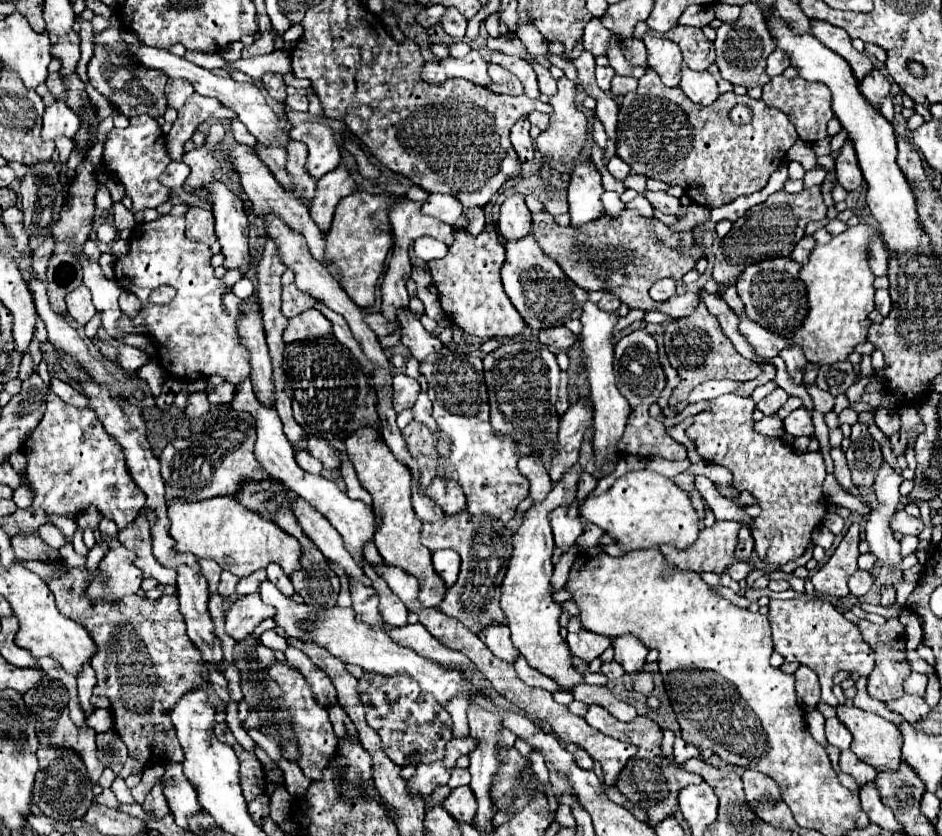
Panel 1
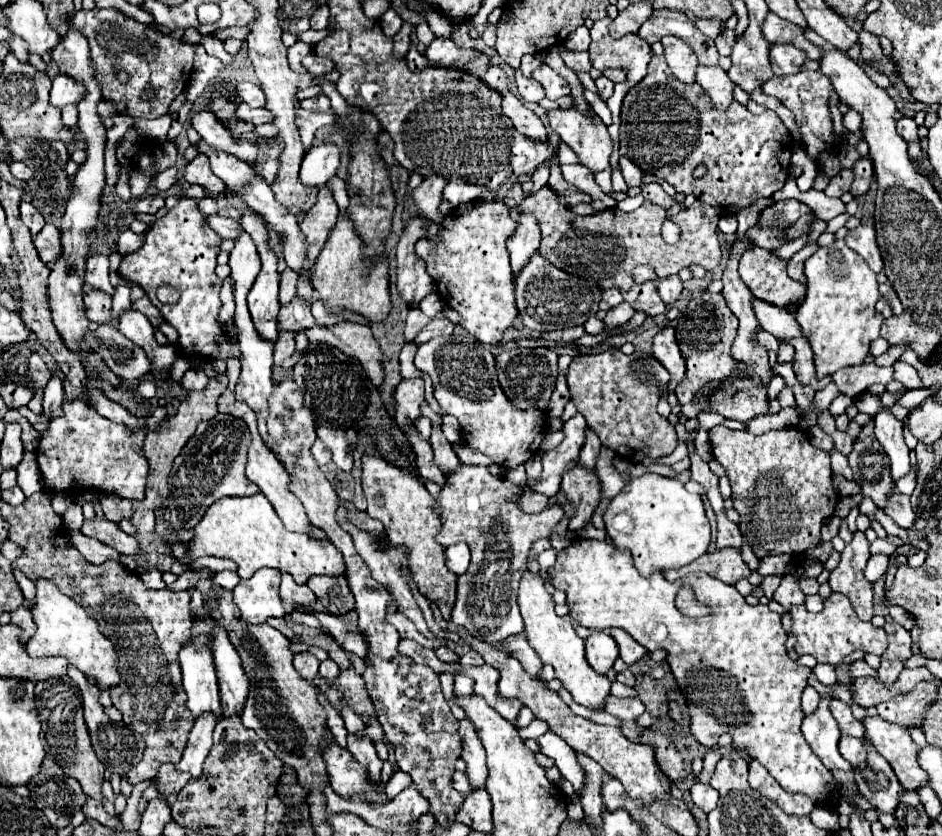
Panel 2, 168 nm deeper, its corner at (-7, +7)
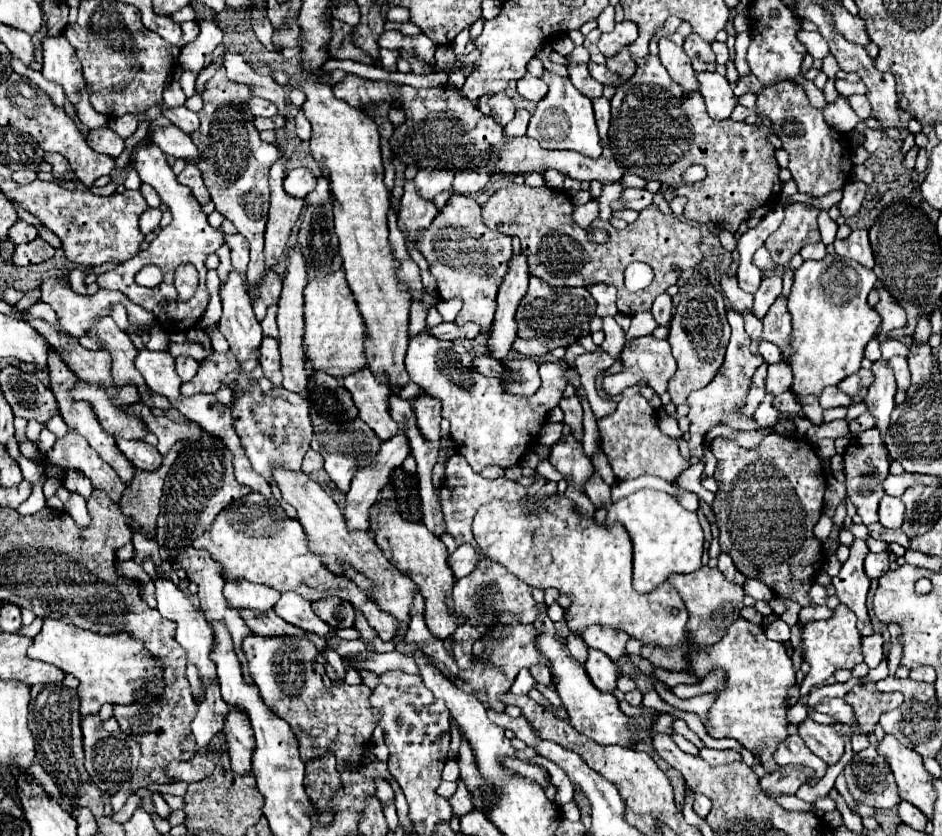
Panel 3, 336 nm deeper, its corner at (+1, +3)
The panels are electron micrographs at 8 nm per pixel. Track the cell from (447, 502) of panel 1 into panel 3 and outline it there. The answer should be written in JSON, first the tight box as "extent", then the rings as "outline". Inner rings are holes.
{"extent":[414,395,440,441],"outline":[[[418,395],[414,399],[414,413],[418,417],[418,427],[422,431],[422,435],[430,441],[438,441],[440,439],[440,403],[438,399],[430,397],[430,395]]]}

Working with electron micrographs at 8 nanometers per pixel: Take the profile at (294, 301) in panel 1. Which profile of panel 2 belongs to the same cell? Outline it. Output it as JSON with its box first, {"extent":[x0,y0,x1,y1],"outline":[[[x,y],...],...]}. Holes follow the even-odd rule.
{"extent":[278,295,314,333],"outline":[[[296,295],[288,305],[282,305],[280,315],[278,315],[278,323],[284,329],[290,329],[294,333],[298,333],[300,329],[306,329],[306,327],[314,325],[314,317],[312,317],[310,305],[306,301],[298,299],[298,295]]]}

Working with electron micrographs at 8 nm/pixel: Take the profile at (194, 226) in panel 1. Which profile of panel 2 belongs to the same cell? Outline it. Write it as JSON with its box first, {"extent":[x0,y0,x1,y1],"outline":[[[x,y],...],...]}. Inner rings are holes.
{"extent":[206,215,238,239],"outline":[[[208,215],[206,223],[222,237],[222,239],[236,239],[238,235],[238,223],[230,217],[222,217],[222,215]]]}

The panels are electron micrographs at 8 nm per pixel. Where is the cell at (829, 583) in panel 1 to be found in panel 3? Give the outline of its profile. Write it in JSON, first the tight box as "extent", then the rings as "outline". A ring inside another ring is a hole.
{"extent":[832,539,874,637],"outline":[[[856,539],[850,547],[850,557],[842,565],[840,575],[832,579],[832,585],[836,587],[836,597],[858,617],[858,631],[862,633],[862,637],[874,633],[866,609],[866,595],[870,589],[870,579],[864,573],[866,555],[868,555],[868,545]]]}

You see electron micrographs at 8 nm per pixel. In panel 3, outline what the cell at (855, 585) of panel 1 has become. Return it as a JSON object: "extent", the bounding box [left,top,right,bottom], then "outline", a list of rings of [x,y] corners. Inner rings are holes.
{"extent":[864,551,890,579],"outline":[[[888,551],[868,553],[868,555],[866,555],[866,561],[864,561],[864,567],[866,567],[866,575],[868,575],[870,579],[878,579],[882,573],[886,573],[886,571],[890,569]]]}

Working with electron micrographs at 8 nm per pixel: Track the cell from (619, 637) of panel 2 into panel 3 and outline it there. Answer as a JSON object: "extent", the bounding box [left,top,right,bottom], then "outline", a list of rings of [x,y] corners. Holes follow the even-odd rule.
{"extent":[582,627,630,661],"outline":[[[586,627],[586,631],[582,631],[582,639],[590,649],[598,649],[616,661],[624,655],[624,647],[630,637],[614,627]]]}

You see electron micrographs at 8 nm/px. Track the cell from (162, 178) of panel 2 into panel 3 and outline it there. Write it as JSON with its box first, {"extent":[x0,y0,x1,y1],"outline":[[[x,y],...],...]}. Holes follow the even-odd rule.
{"extent":[140,183,162,207],"outline":[[[142,183],[142,185],[140,185],[140,193],[144,195],[144,199],[146,199],[146,203],[148,203],[150,207],[160,207],[162,201],[160,201],[158,193],[156,193],[150,185],[144,185],[144,183]]]}

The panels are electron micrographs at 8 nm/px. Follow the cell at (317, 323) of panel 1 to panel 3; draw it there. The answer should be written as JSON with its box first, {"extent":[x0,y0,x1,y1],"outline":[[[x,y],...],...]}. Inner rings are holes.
{"extent":[342,369,398,439],"outline":[[[368,369],[358,371],[342,379],[342,385],[350,391],[354,405],[358,407],[358,417],[368,423],[380,439],[388,439],[398,431],[398,423],[388,413],[388,397],[392,395],[386,385],[380,383]]]}

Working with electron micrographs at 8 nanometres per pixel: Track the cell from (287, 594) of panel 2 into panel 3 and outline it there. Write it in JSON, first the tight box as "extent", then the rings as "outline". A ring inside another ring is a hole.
{"extent":[274,593,334,637],"outline":[[[282,593],[280,601],[274,605],[274,611],[288,623],[308,631],[308,633],[316,633],[322,637],[334,637],[334,629],[324,623],[314,611],[312,611],[312,603],[302,599],[298,593]]]}

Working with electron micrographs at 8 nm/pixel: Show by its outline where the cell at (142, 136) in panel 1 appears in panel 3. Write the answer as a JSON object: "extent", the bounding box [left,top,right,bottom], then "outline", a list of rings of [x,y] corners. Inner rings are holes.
{"extent":[140,211,162,235],"outline":[[[144,211],[144,215],[140,217],[140,231],[148,235],[158,227],[160,219],[162,219],[162,211]]]}

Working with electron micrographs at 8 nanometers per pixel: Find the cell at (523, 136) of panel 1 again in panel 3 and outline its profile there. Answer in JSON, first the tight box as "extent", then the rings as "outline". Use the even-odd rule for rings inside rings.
{"extent":[488,93,516,125],"outline":[[[496,93],[496,95],[492,95],[492,97],[488,99],[488,105],[490,105],[490,109],[492,109],[492,117],[494,117],[496,123],[506,125],[508,121],[512,121],[516,109],[514,109],[512,99],[510,99],[506,93]]]}

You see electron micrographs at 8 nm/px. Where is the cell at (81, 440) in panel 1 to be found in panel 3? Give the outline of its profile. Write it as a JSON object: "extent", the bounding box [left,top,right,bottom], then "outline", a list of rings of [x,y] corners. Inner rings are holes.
{"extent":[46,429,128,503],"outline":[[[72,429],[64,439],[56,441],[52,451],[48,451],[46,459],[48,465],[82,471],[92,481],[92,485],[106,491],[114,503],[120,501],[124,489],[128,487],[124,481],[120,481],[116,471],[98,457],[98,453],[86,443],[86,439]]]}

